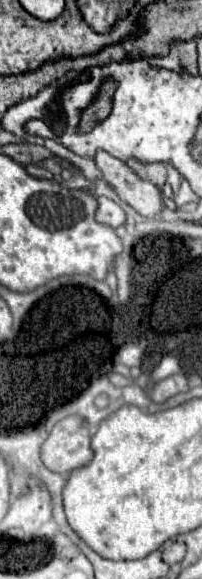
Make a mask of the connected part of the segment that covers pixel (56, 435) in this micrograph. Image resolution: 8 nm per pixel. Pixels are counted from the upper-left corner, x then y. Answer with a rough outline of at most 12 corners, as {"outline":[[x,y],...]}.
{"outline":[[82,417],[54,425],[42,461],[70,473],[92,459],[90,427]]}

